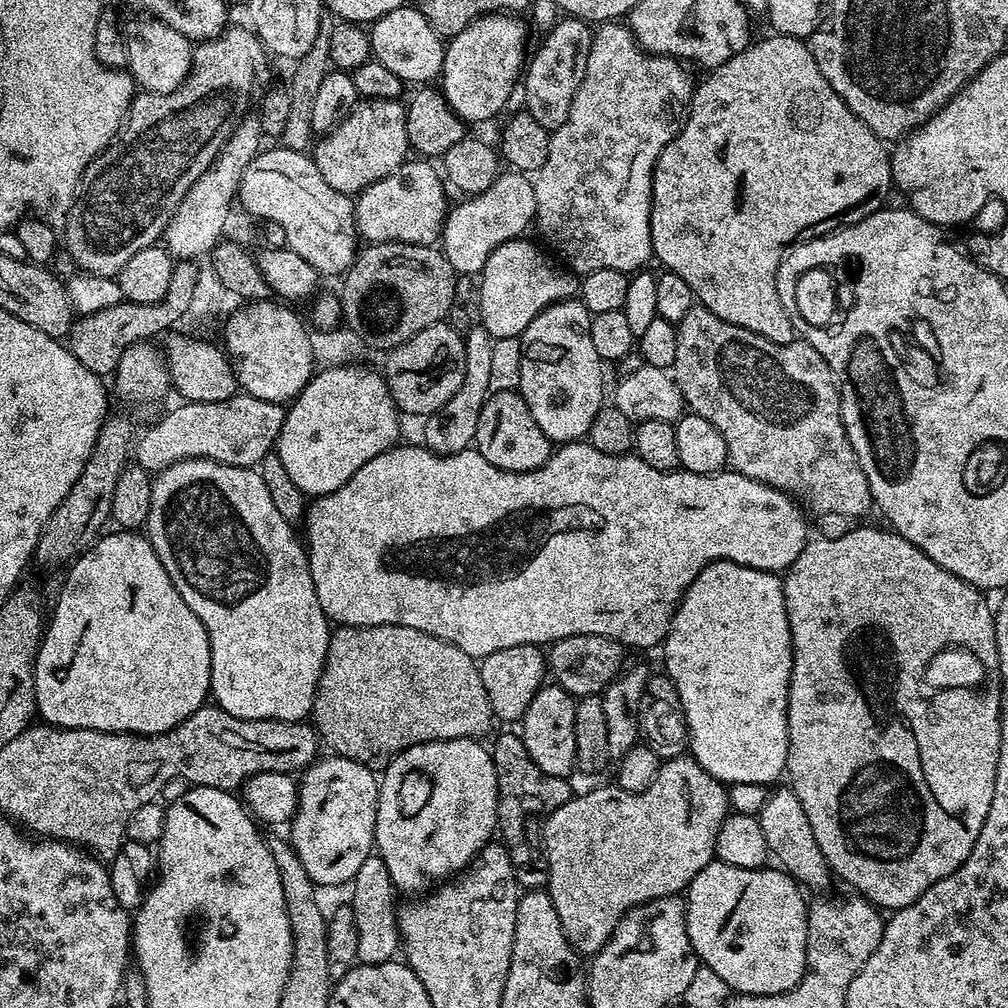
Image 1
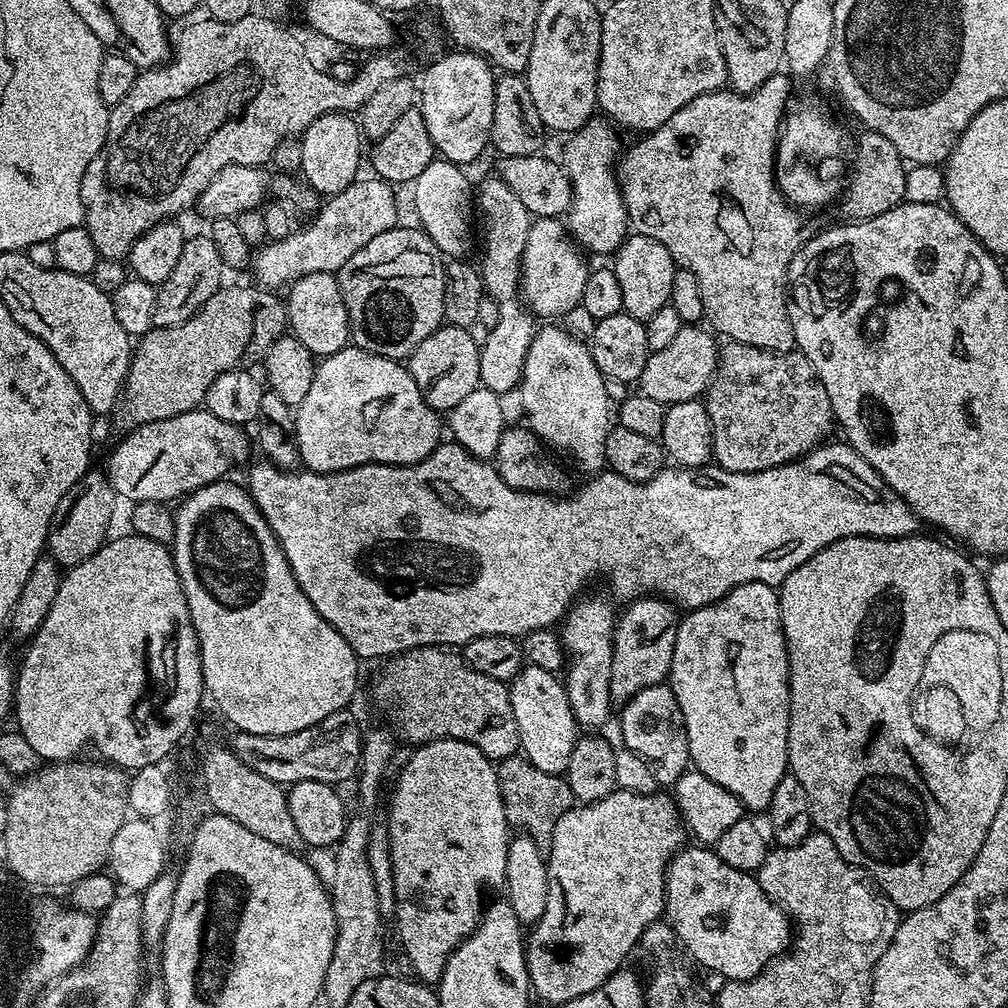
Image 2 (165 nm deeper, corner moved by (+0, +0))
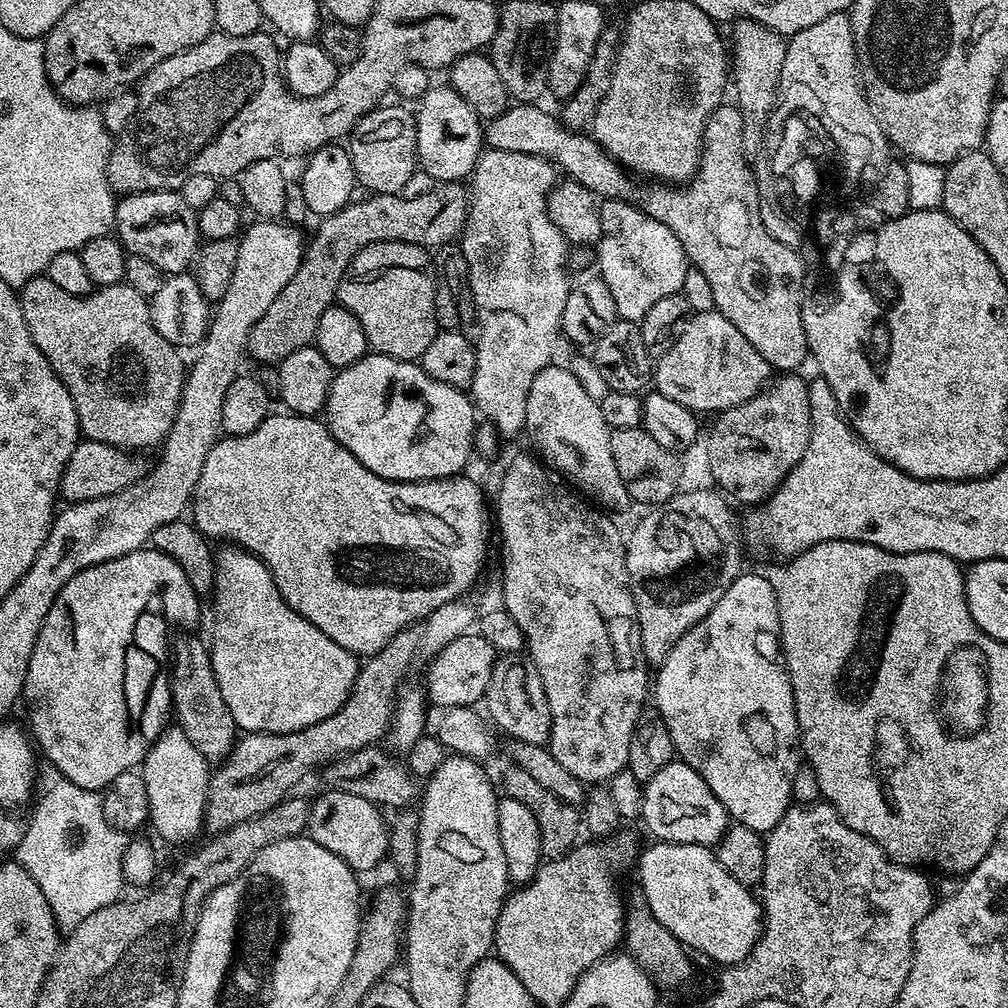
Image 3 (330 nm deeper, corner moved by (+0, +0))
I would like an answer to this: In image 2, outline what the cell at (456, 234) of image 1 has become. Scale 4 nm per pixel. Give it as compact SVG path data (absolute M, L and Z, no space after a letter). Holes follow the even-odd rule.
M434 158L412 184L414 208L421 231L438 246L441 255L451 259L468 254L472 216L474 220L474 190L473 187L471 190L462 172L459 165L443 158Z

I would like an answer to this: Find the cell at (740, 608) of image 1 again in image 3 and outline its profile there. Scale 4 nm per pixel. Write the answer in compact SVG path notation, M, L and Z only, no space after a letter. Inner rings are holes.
M747 572L736 577L735 582L726 590L726 594L722 594L722 598L718 598L718 602L714 602L714 606L710 610L710 614L706 614L706 618L702 618L691 630L682 634L682 638L676 643L674 650L670 650L664 663L659 665L657 672L660 673L657 676L655 673L654 676L654 704L656 700L656 708L660 711L657 712L659 719L663 720L666 730L670 730L675 755L693 768L702 778L702 782L706 782L706 786L710 786L710 790L714 790L714 798L718 798L718 802L722 802L722 806L735 823L755 832L766 834L774 826L778 826L778 822L786 815L793 803L794 774L798 774L798 770L802 767L802 749L800 727L796 721L794 694L790 686L788 668L784 665L784 657L780 650L780 623L778 622L776 590L771 579L768 581L766 577L759 576L756 572Z

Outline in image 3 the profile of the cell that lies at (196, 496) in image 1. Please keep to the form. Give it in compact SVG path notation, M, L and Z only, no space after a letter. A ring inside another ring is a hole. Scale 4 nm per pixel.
M224 546L215 553L216 561L216 586L211 593L210 600L216 603L216 621L212 624L212 640L210 639L210 651L212 654L212 665L214 666L214 678L218 678L218 690L222 690L222 698L226 702L226 707L234 718L237 729L244 732L293 732L302 730L306 726L314 726L314 722L322 722L322 718L330 718L344 705L350 690L356 681L358 671L358 660L353 653L347 652L334 638L326 638L318 626L306 622L302 614L298 614L289 604L284 601L270 570L252 552L245 551L244 548L235 546Z

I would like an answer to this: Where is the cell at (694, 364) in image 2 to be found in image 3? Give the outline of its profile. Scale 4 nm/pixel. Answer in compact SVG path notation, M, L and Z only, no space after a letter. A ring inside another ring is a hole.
M712 309L693 313L677 342L660 356L652 370L655 391L697 414L719 414L764 390L772 376L769 363L725 315Z

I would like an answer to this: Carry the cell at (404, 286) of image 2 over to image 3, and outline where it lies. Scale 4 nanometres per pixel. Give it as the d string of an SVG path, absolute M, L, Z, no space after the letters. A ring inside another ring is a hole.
M375 240L353 258L342 274L336 300L339 307L350 310L350 314L358 318L368 339L368 347L373 353L416 362L426 350L426 346L430 346L430 342L434 342L436 337L436 266L429 249L422 246L414 246L405 240Z

